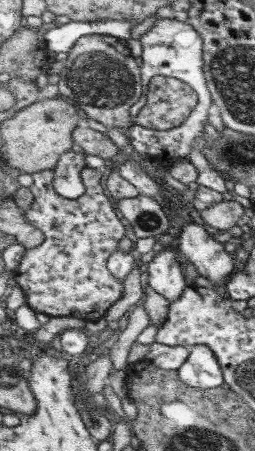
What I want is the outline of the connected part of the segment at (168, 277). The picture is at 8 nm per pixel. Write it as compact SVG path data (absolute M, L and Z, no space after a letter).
M156 247L155 256L147 263L149 287L161 294L169 303L180 299L184 293L183 273L179 269L177 259L179 255L174 247Z

